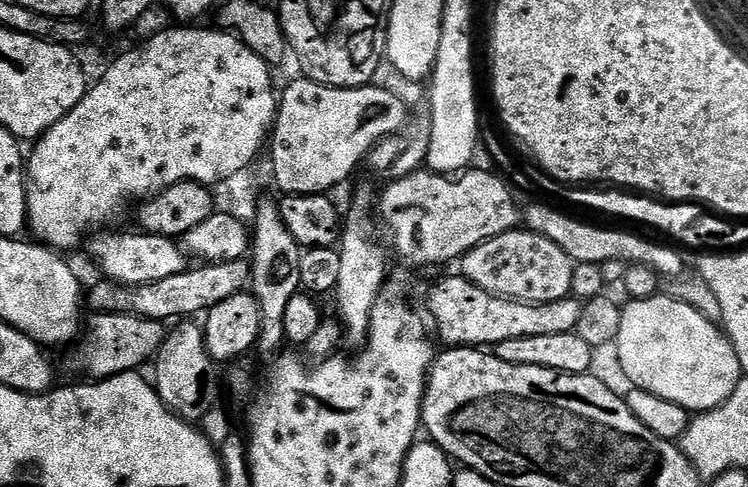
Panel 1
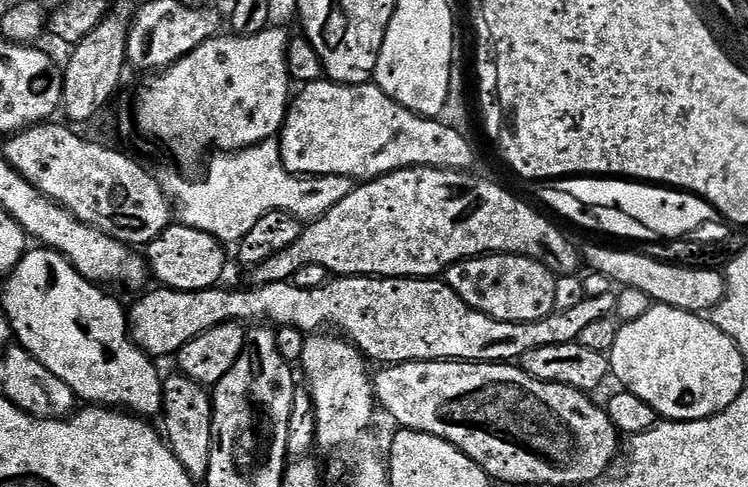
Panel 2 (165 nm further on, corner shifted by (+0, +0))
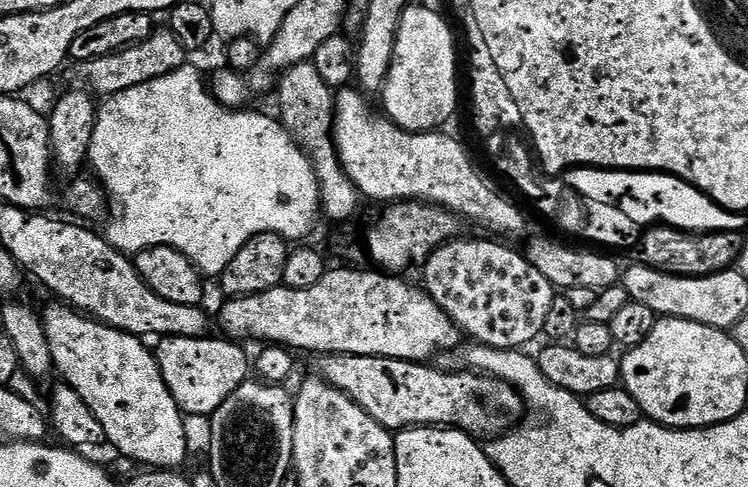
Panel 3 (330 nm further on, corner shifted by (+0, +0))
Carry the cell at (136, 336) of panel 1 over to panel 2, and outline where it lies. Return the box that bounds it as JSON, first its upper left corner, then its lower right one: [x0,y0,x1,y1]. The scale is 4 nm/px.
[128,276,616,366]

